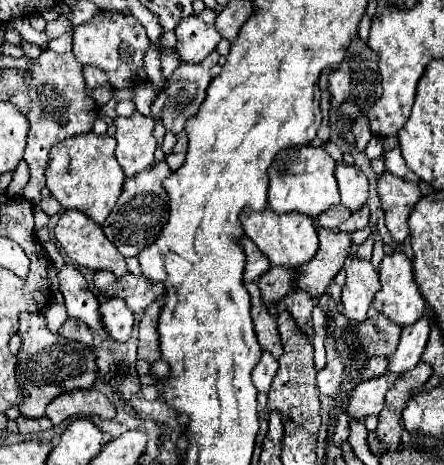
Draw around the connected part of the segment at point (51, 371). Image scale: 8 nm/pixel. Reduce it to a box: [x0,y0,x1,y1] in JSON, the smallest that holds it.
[17,314,97,418]

